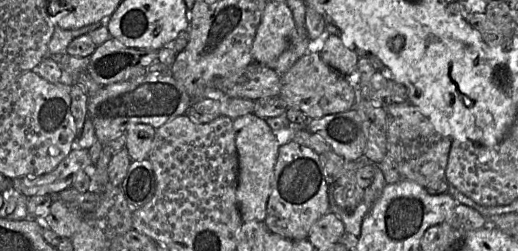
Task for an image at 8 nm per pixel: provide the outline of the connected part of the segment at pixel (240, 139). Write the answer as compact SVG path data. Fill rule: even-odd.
M248 114L234 119L235 144L238 155L237 205L242 221L264 222L271 193L274 168L282 139L265 119Z

